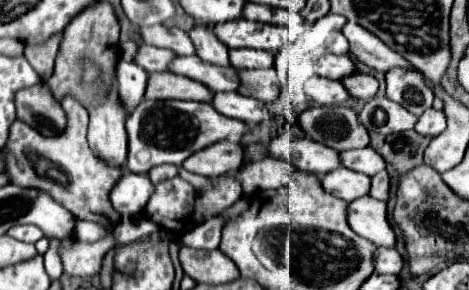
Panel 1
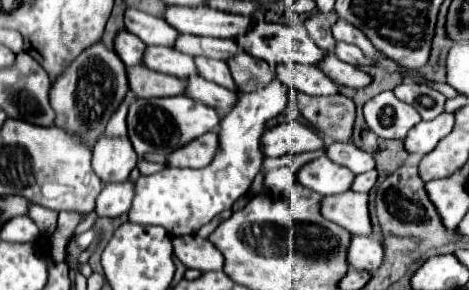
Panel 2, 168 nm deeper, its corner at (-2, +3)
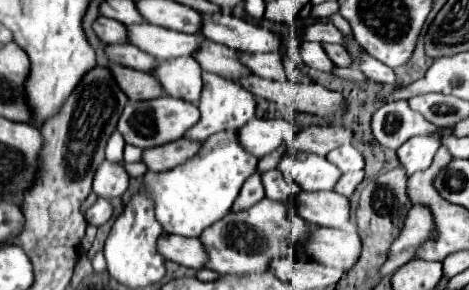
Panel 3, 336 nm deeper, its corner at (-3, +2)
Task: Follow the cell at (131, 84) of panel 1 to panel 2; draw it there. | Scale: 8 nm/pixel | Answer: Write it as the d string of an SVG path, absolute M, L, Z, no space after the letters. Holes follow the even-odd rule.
M129 90L129 92L127 92L127 96L123 98L121 106L115 110L113 118L109 120L105 134L109 134L109 136L125 136L125 134L127 134L127 124L125 124L125 118L127 118L129 104L131 104L133 100L135 100L135 94Z

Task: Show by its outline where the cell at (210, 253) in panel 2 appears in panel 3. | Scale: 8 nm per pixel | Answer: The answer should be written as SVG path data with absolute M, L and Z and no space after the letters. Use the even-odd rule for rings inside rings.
M160 235L158 253L166 261L174 261L184 267L202 269L206 263L206 251L204 251L200 239L188 239L188 237L180 237L180 235Z

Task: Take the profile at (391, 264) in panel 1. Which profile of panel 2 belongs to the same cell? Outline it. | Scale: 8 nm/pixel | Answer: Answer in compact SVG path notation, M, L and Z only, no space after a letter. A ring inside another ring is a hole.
M353 236L349 246L349 266L357 270L377 272L383 262L383 246L381 242L367 236Z

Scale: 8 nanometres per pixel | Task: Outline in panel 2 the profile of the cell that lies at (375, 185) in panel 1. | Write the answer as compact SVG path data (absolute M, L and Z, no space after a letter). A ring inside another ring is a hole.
M371 170L371 172L359 174L359 176L355 178L353 190L355 190L355 192L369 192L375 184L377 184L377 170Z

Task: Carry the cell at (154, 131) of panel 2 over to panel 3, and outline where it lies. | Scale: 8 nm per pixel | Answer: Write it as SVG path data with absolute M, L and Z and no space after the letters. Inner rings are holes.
M164 95L152 101L128 101L122 113L122 119L118 121L118 131L126 143L140 149L148 149L148 147L158 147L184 137L184 133L190 127L194 127L198 119L200 119L200 111L196 105Z

